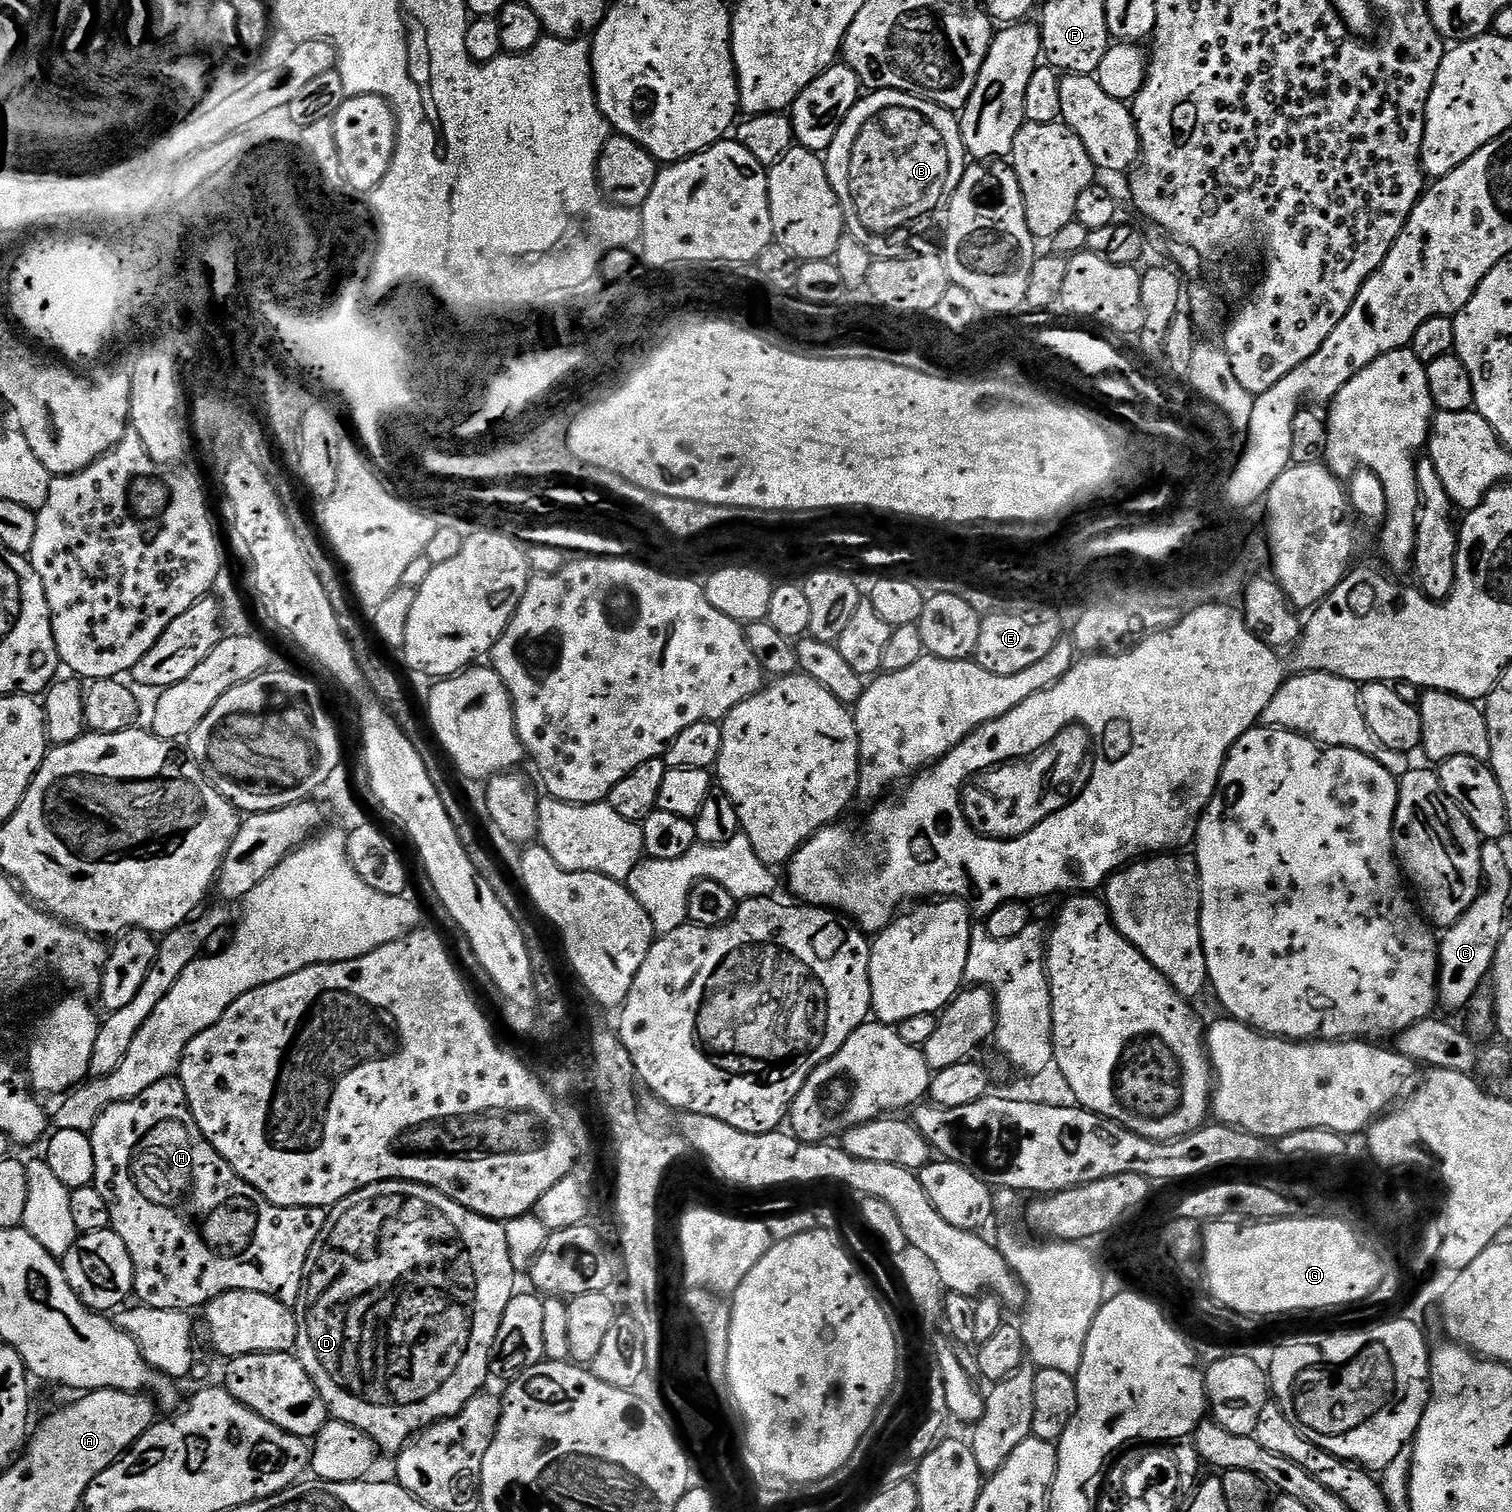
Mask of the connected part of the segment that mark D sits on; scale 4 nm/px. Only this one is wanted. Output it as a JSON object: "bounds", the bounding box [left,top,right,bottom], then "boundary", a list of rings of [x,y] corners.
{"bounds":[294,1180,518,1453],"boundary":[[[405,1180],[371,1184],[332,1205],[326,1226],[318,1234],[306,1258],[304,1286],[294,1305],[298,1326],[294,1355],[302,1362],[306,1374],[310,1374],[314,1386],[320,1391],[329,1413],[335,1419],[362,1430],[376,1443],[381,1453],[399,1453],[417,1432],[424,1431],[440,1420],[458,1415],[466,1402],[479,1396],[487,1385],[484,1383],[490,1380],[492,1347],[498,1338],[498,1326],[502,1326],[502,1314],[506,1314],[506,1306],[510,1306],[517,1291],[516,1276],[518,1269],[510,1262],[510,1246],[506,1246],[506,1230],[501,1221],[474,1214],[466,1210],[466,1206],[458,1206],[458,1202],[446,1198],[446,1194],[428,1188],[425,1184],[411,1184]]]}

